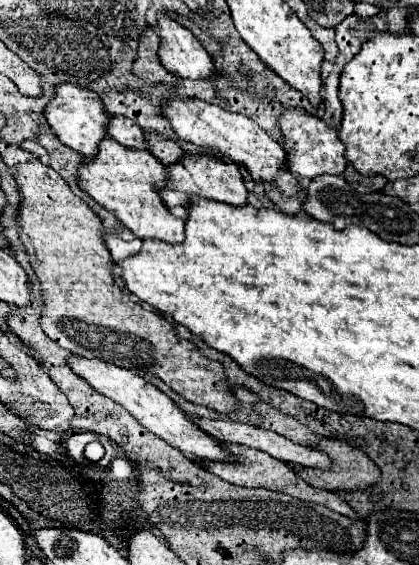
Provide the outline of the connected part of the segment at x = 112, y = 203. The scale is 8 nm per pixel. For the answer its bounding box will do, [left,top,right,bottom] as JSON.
[78,136,184,244]

